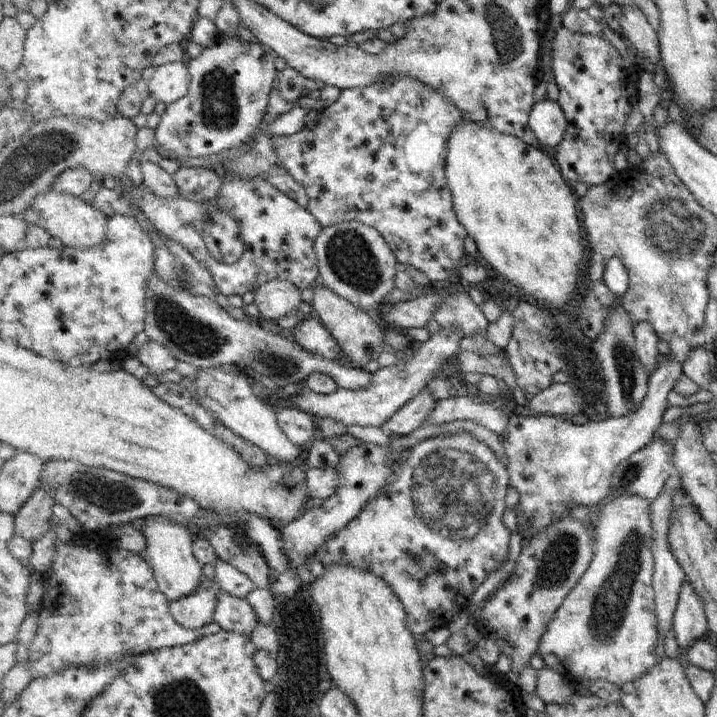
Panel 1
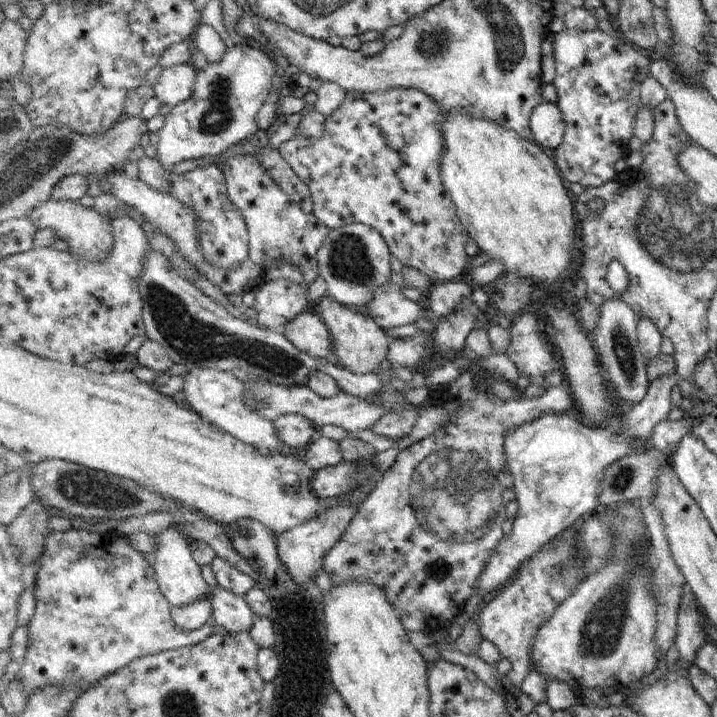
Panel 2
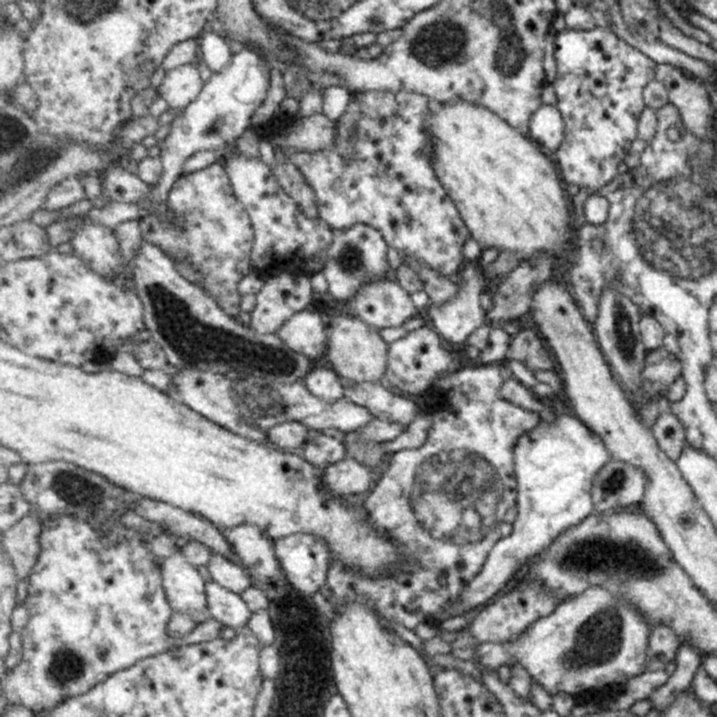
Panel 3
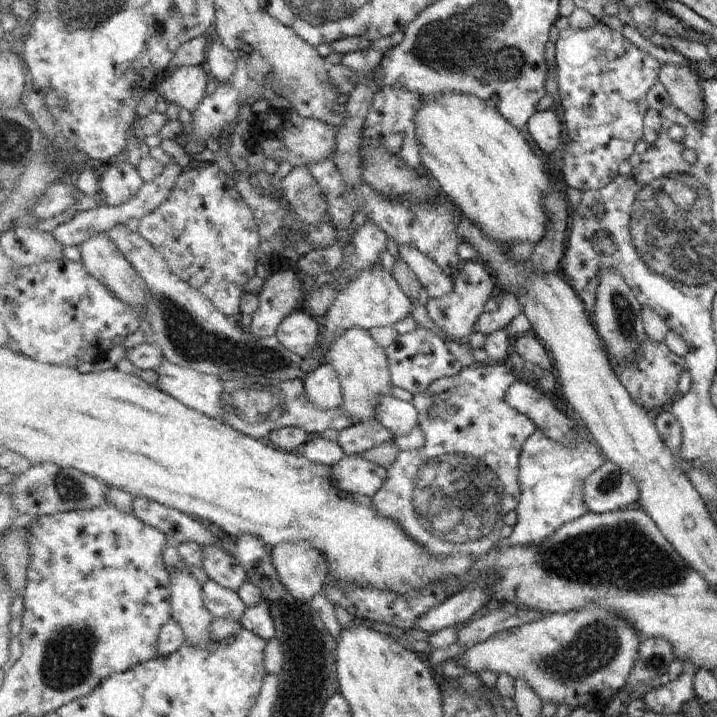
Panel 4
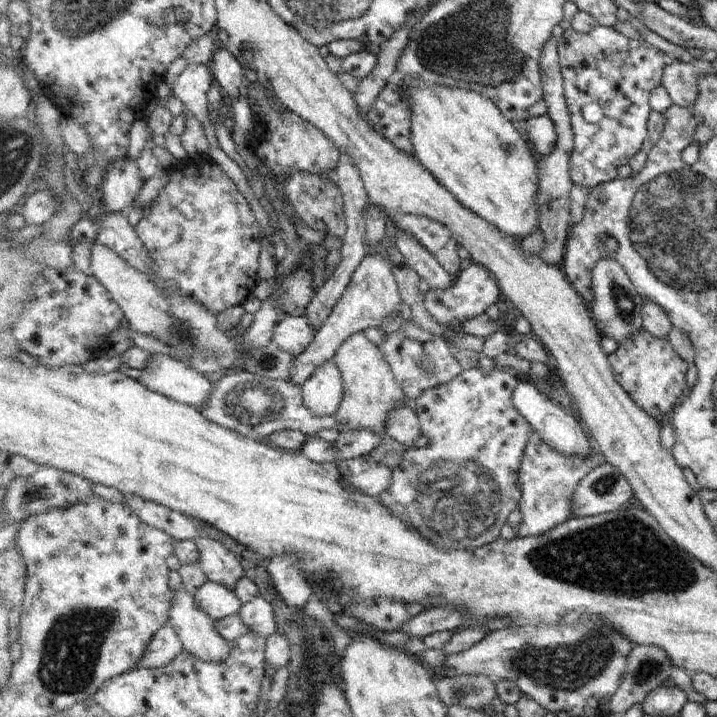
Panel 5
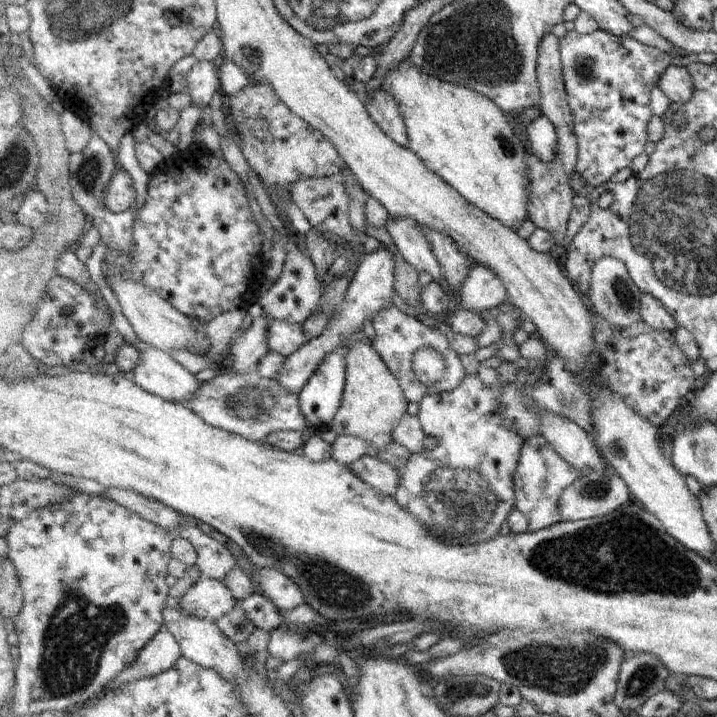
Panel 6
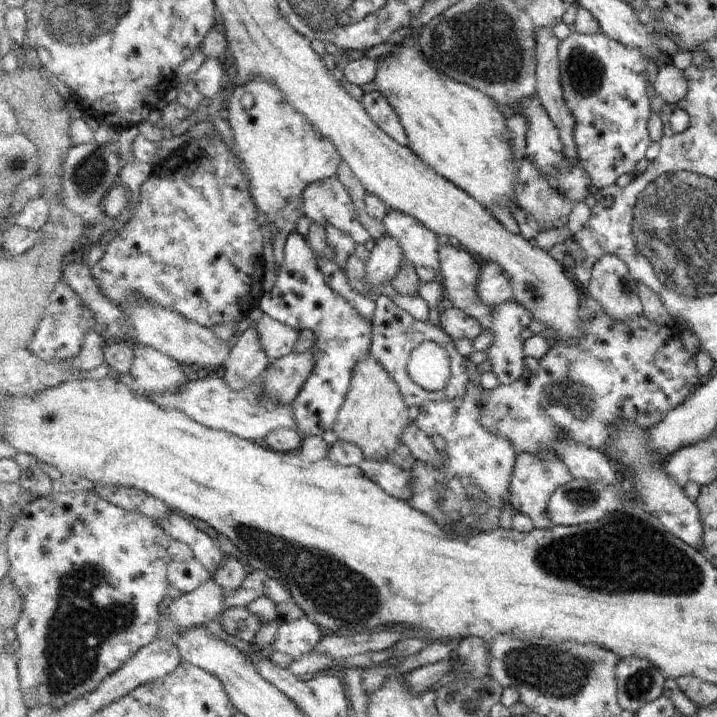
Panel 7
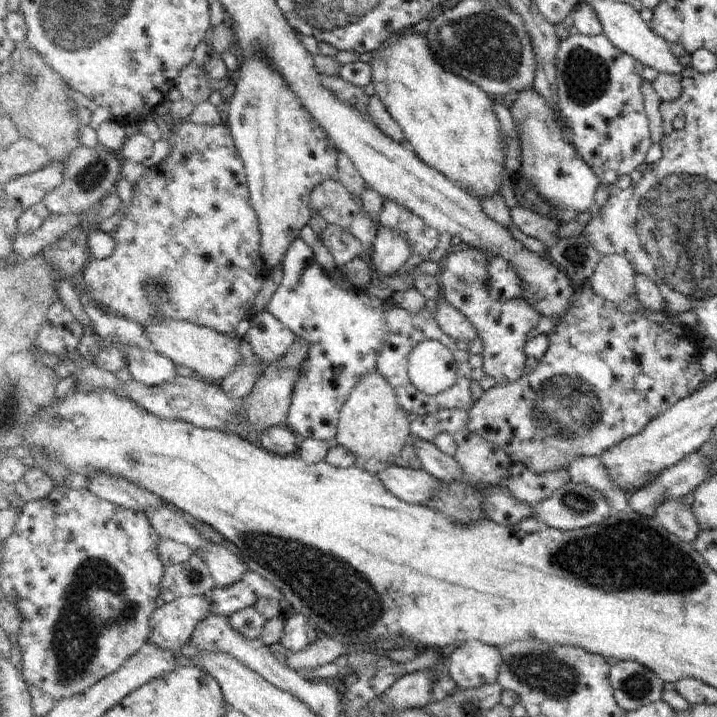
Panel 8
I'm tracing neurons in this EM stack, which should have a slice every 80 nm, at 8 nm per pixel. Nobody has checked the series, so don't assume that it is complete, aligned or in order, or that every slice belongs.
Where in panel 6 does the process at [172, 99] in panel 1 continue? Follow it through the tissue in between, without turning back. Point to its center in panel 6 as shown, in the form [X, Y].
[203, 82]

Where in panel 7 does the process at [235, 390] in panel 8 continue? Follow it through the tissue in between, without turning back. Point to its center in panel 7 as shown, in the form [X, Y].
[248, 361]

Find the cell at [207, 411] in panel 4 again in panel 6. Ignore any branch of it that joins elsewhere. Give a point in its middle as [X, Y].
[157, 372]

